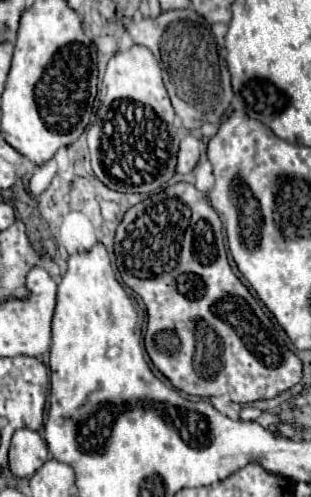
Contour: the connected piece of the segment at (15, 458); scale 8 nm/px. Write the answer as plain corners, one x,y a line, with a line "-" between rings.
16,430
8,452
8,468
16,478
32,476
48,460
46,440
32,430

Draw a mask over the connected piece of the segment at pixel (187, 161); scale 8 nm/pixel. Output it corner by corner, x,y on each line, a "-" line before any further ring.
186,136
180,142
180,152
178,152
178,166
176,170
180,174
190,174
194,166
200,160
200,140
196,136

